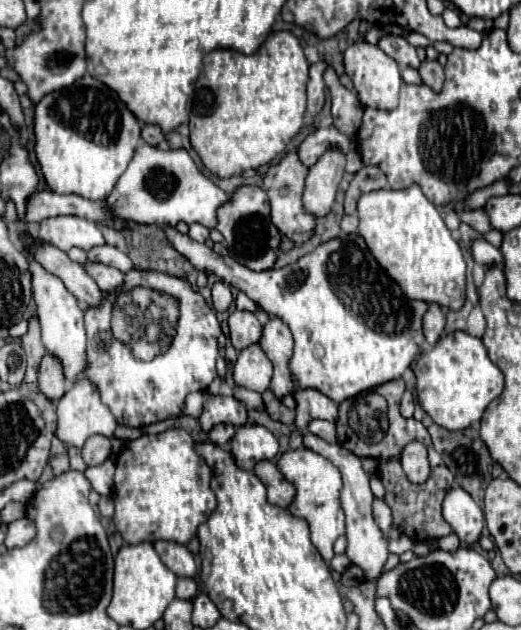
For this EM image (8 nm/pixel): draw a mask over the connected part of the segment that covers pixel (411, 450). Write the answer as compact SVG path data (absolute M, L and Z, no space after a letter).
M409 442L401 452L401 464L407 474L407 478L413 484L423 484L429 478L429 460L427 460L427 448L421 442Z

